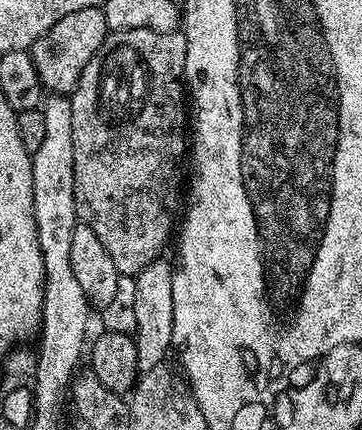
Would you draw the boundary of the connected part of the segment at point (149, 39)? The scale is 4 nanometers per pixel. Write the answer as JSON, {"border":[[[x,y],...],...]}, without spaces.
{"border":[[[132,28],[122,32],[110,31],[105,41],[99,46],[99,50],[87,62],[83,74],[79,78],[77,87],[73,89],[68,97],[71,106],[71,142],[73,143],[73,153],[75,162],[73,163],[73,177],[75,178],[75,210],[80,223],[91,226],[95,230],[99,242],[103,242],[107,254],[111,254],[111,262],[115,262],[115,270],[121,275],[136,277],[154,259],[160,257],[161,247],[165,243],[170,243],[175,232],[175,220],[173,215],[178,215],[177,199],[183,196],[183,176],[181,180],[181,159],[187,156],[187,96],[183,91],[183,77],[185,74],[185,33],[178,30],[176,32],[156,32],[146,28]]]}

